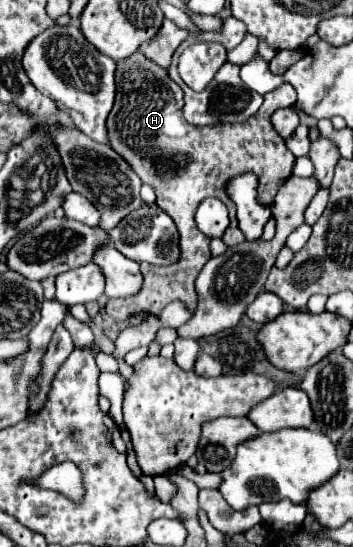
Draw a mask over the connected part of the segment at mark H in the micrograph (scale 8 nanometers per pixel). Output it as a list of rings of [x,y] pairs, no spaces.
[[[134,53],[132,57],[128,57],[126,61],[118,61],[118,69],[116,69],[116,101],[114,107],[108,115],[108,141],[110,147],[134,169],[134,173],[156,191],[156,203],[174,219],[178,233],[180,233],[180,259],[174,265],[168,267],[158,267],[158,265],[150,265],[150,263],[142,263],[142,275],[144,275],[144,287],[138,295],[130,297],[130,299],[108,299],[106,303],[106,313],[116,319],[116,321],[126,321],[128,317],[132,317],[134,313],[150,313],[154,317],[158,317],[158,313],[172,301],[184,301],[188,303],[192,309],[196,309],[196,289],[194,289],[194,279],[198,277],[198,273],[202,271],[202,267],[206,265],[206,261],[210,259],[210,239],[198,231],[196,223],[194,223],[194,213],[200,205],[200,201],[204,201],[206,197],[218,197],[228,205],[230,211],[230,225],[226,229],[226,233],[222,235],[222,241],[226,245],[240,245],[244,241],[244,233],[238,227],[236,221],[236,209],[234,203],[230,201],[226,187],[228,183],[240,175],[240,173],[256,173],[258,175],[258,203],[270,207],[274,203],[276,191],[280,189],[280,185],[292,175],[292,167],[294,167],[294,155],[286,149],[284,139],[272,129],[272,121],[270,115],[280,109],[280,107],[292,107],[296,103],[296,93],[292,87],[284,87],[284,93],[270,93],[270,109],[260,109],[256,115],[252,115],[248,121],[244,123],[236,123],[236,125],[216,125],[216,127],[194,127],[194,125],[186,125],[184,117],[182,117],[182,89],[168,77],[168,73],[158,67],[156,63],[148,61],[142,53]]]

